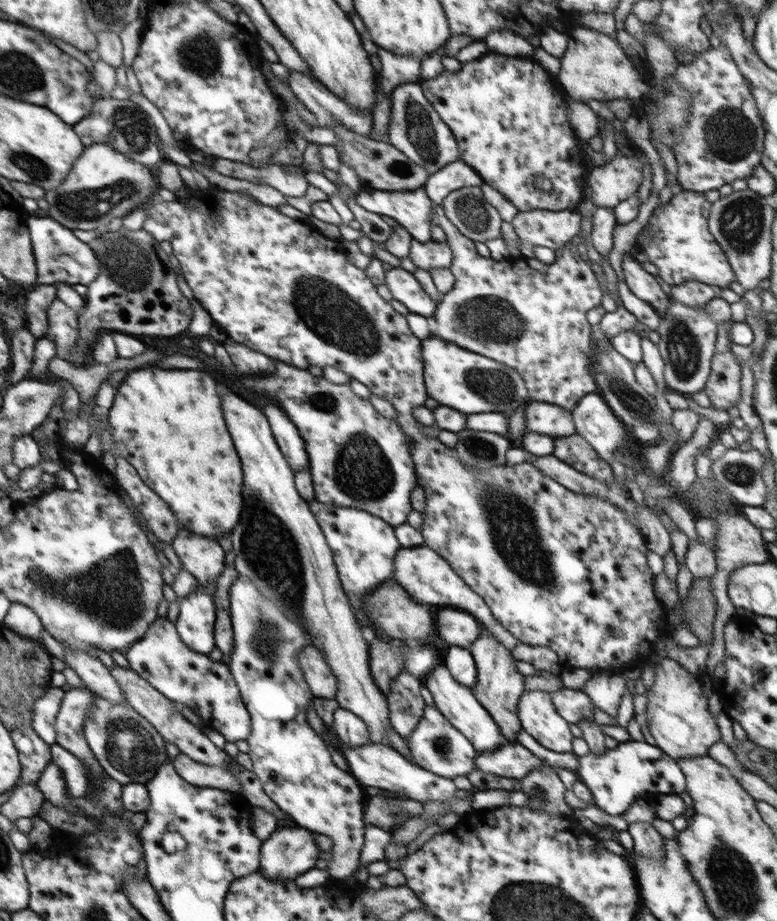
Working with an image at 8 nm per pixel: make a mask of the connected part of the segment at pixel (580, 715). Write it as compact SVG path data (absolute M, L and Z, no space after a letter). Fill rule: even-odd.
M564 687L558 692L552 692L551 696L554 709L568 723L578 724L582 719L594 722L594 704L588 694Z

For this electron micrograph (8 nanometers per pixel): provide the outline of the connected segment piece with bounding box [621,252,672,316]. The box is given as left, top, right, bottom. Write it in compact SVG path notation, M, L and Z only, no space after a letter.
M625 252L622 260L623 274L628 288L644 302L647 302L661 316L664 315L671 305L671 297L664 293L655 276L648 274L642 264L634 260Z

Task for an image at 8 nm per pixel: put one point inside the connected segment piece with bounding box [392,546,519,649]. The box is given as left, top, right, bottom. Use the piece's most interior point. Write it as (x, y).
(428, 578)

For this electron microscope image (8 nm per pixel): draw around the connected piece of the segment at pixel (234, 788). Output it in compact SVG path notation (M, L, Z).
M184 754L172 759L176 772L186 782L202 788L217 788L238 793L241 786L238 777L231 772L229 766L210 766L200 764Z

